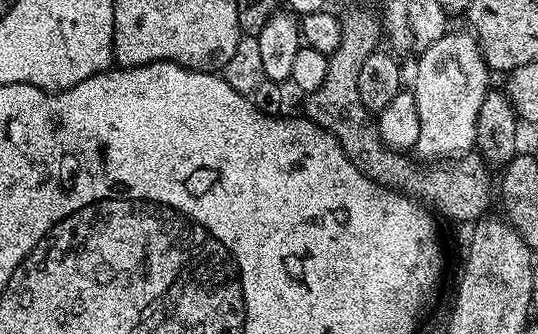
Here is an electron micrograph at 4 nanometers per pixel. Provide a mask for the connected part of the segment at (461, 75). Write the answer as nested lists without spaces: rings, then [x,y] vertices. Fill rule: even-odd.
[[[450,30],[443,38],[425,47],[420,54],[412,87],[419,116],[415,153],[418,152],[424,158],[467,153],[475,147],[478,114],[490,89],[490,71],[480,44],[471,31]]]

